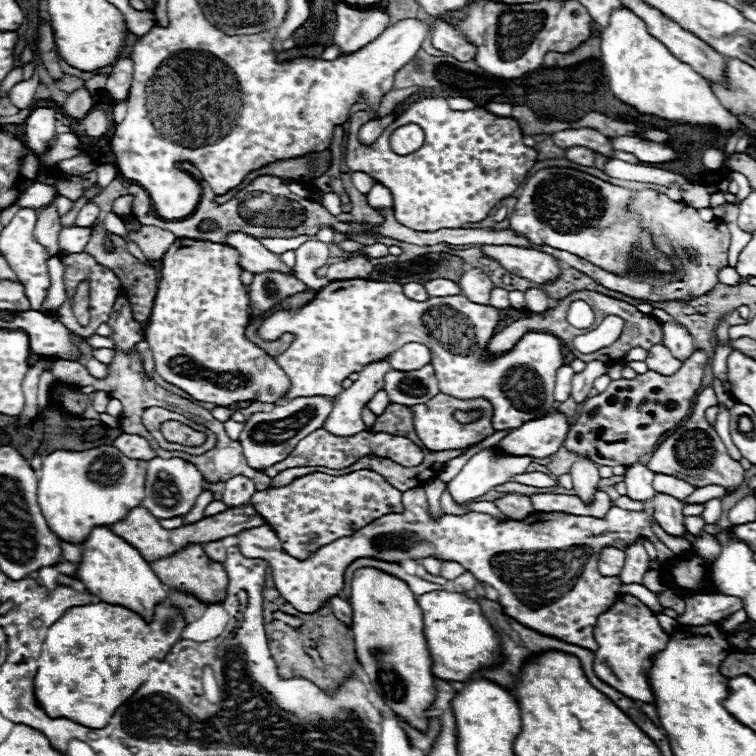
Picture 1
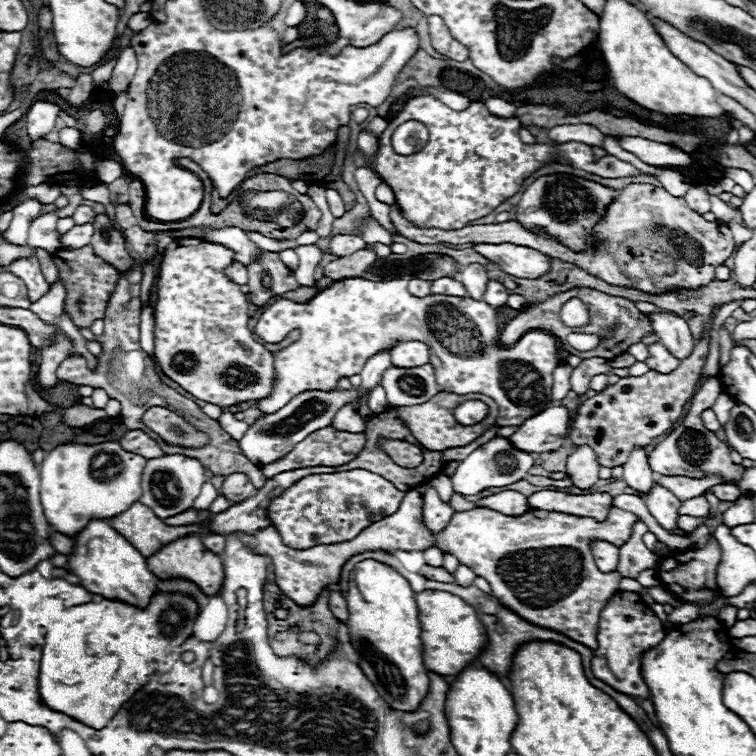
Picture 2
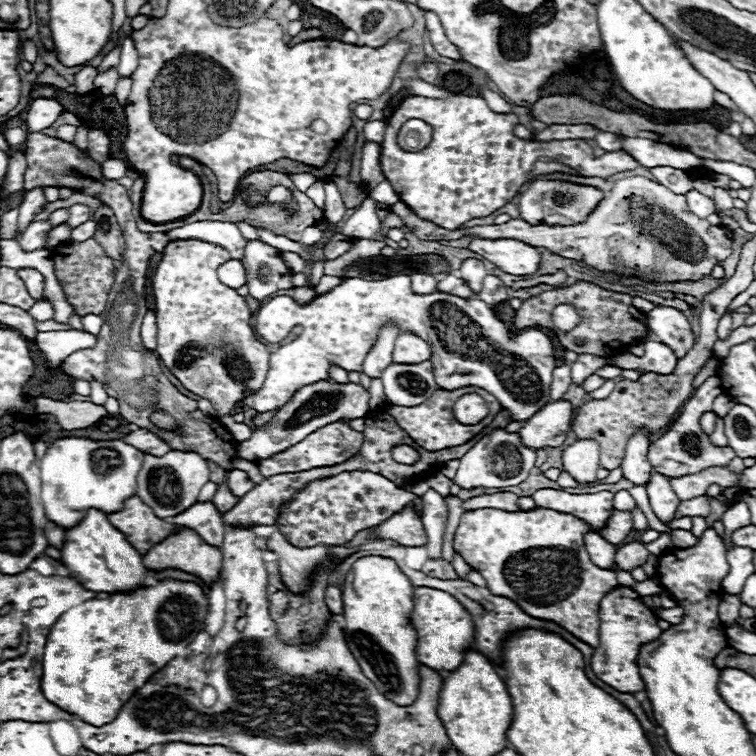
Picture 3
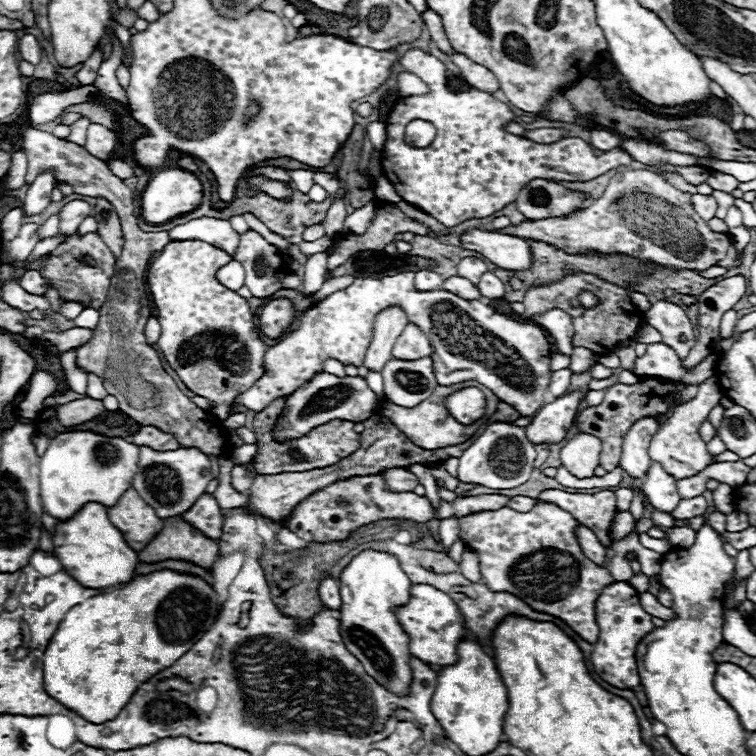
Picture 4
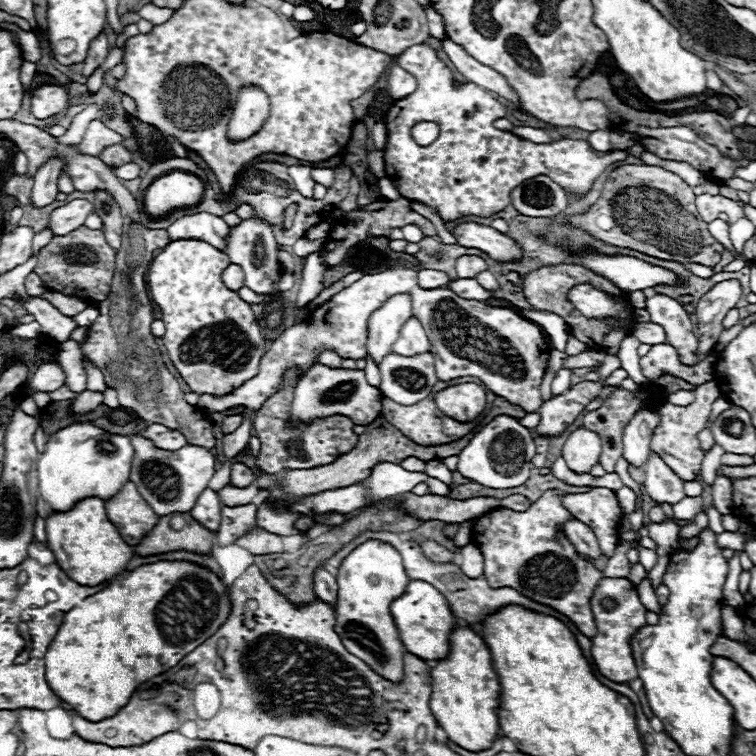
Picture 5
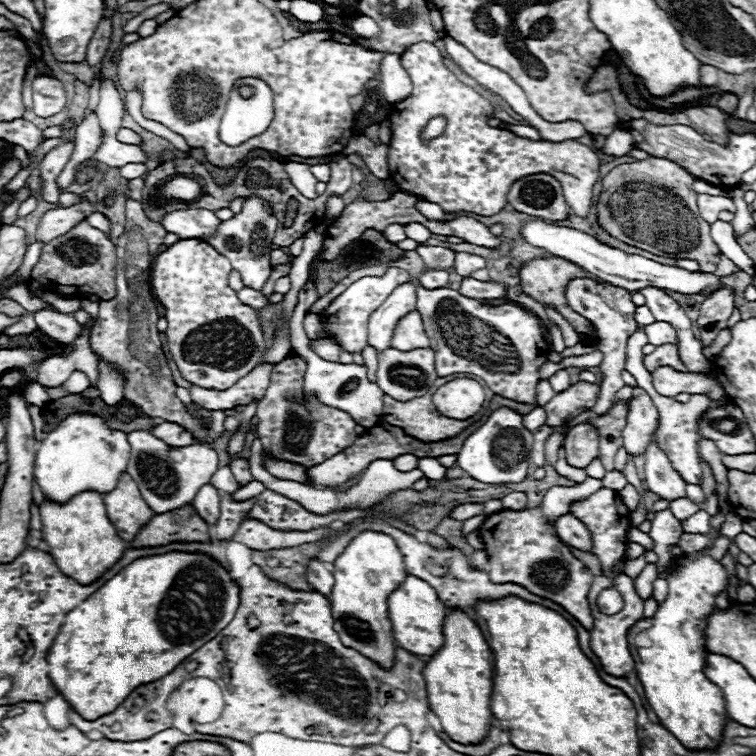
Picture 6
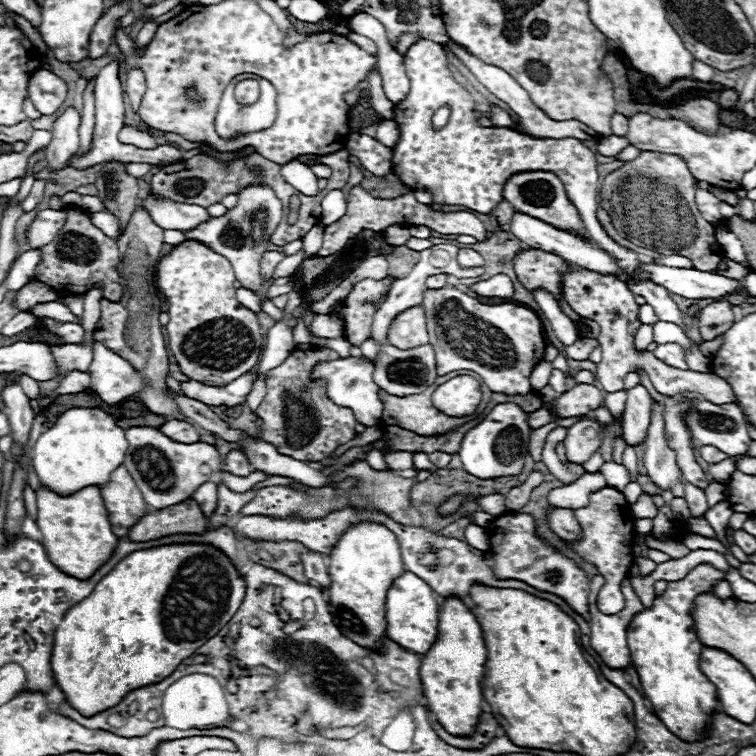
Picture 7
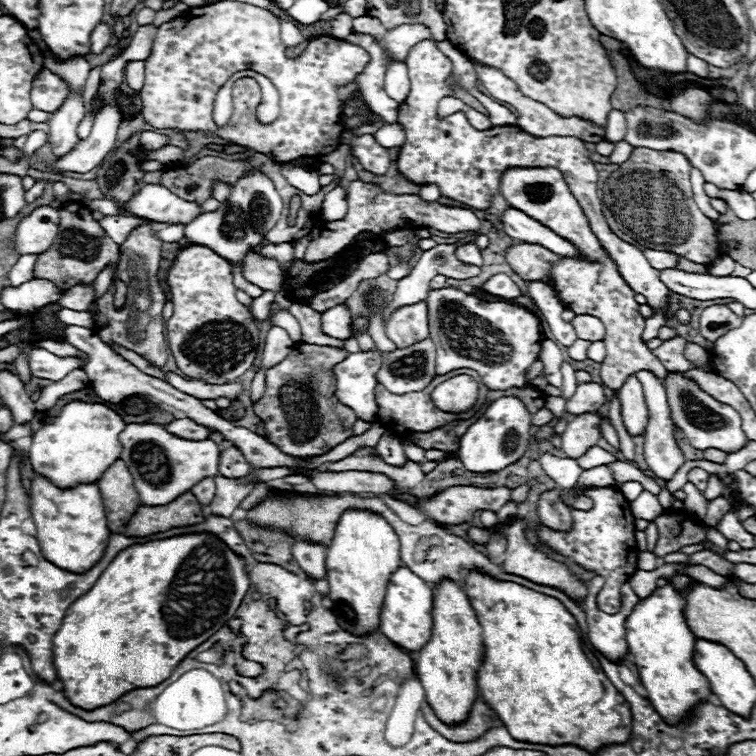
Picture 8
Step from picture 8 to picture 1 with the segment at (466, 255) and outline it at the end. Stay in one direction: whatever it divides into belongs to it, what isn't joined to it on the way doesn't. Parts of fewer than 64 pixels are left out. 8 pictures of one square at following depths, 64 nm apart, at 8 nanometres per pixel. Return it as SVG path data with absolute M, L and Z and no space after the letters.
M472 268L472 270L464 272L458 284L460 284L460 292L468 300L490 306L490 292L494 288L494 282L480 268Z

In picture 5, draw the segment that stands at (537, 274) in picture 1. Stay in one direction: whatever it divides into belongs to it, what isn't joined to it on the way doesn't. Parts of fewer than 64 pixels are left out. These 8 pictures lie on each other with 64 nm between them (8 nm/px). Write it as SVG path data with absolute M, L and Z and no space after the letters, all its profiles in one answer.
M464 222L452 232L460 246L478 248L488 254L496 262L518 262L522 260L522 248L518 242L490 226L482 226L476 222Z

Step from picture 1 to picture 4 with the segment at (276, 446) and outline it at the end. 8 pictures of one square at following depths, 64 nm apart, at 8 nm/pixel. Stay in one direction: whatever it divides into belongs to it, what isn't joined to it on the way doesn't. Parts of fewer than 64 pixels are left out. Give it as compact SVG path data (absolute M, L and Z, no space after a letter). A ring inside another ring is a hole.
M328 372L316 374L310 382L302 384L288 400L286 408L276 420L274 426L274 440L276 442L288 442L298 440L300 436L308 434L312 428L326 424L330 420L350 420L350 422L362 422L368 420L376 410L376 394L368 388L366 380L360 376L356 378L338 378ZM244 444L232 452L232 462L234 464L246 464L246 462L254 460L256 454L258 454L258 444Z

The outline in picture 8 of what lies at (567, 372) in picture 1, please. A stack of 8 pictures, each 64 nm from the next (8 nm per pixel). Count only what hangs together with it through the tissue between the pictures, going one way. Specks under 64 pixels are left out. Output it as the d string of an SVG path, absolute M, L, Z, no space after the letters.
M544 346L540 352L540 360L544 364L546 378L552 386L562 390L562 372L560 372L560 362L562 362L562 352L558 346Z

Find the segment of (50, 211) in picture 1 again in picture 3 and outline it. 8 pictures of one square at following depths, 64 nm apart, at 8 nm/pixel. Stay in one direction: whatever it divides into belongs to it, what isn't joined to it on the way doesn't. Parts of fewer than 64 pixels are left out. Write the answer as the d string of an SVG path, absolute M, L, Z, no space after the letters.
M36 220L32 222L26 232L22 234L22 238L18 240L18 244L24 248L24 250L36 250L36 248L42 248L46 246L46 238L48 238L48 232L50 232L50 222L48 220Z

